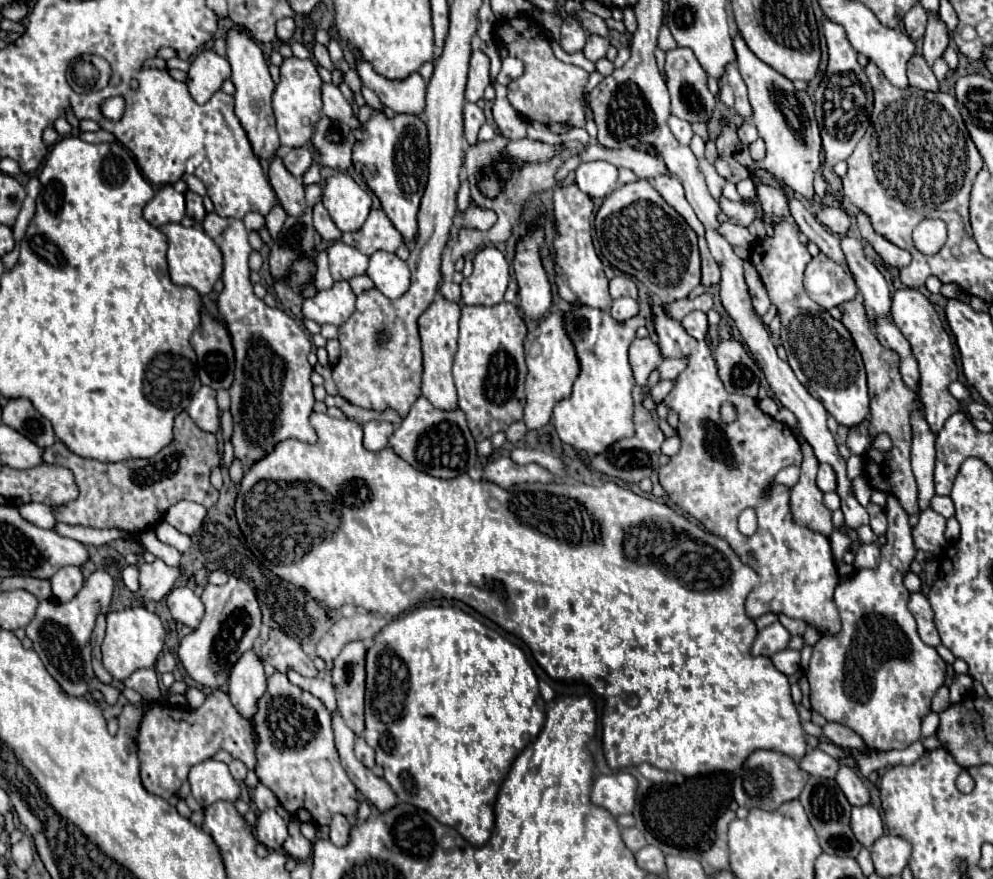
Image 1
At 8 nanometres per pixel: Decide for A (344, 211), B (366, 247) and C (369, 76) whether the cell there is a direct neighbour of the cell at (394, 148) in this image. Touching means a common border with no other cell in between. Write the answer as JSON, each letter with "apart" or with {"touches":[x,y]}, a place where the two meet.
{"A":{"touches":[368,190]},"B":{"touches":[391,222]},"C":{"touches":[408,113]}}

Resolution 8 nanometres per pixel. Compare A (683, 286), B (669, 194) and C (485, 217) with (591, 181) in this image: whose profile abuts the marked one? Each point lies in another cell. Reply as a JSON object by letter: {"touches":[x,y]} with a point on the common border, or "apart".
{"A":{"touches":[611,192]},"B":"apart","C":"apart"}

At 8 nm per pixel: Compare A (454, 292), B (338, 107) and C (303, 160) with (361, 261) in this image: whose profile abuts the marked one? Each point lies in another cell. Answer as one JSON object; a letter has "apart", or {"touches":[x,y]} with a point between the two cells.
{"A":"apart","B":"apart","C":"apart"}

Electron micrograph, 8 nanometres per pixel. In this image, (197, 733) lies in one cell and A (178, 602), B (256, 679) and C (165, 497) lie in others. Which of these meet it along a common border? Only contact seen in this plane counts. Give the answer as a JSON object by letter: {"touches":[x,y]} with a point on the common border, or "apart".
{"A":"apart","B":{"touches":[236,709]},"C":"apart"}

